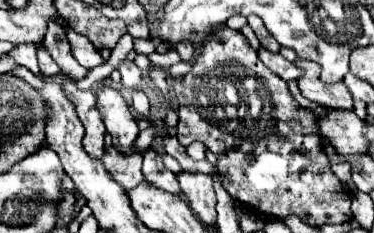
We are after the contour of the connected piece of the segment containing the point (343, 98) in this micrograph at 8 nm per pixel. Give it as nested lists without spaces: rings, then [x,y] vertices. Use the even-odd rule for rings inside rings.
[[[297,58],[295,64],[305,70],[305,74],[297,80],[299,90],[305,98],[309,98],[311,102],[317,102],[321,106],[329,106],[329,108],[341,108],[341,110],[353,108],[353,98],[343,82],[335,82],[335,84],[321,82],[319,64],[313,64],[309,60]]]

